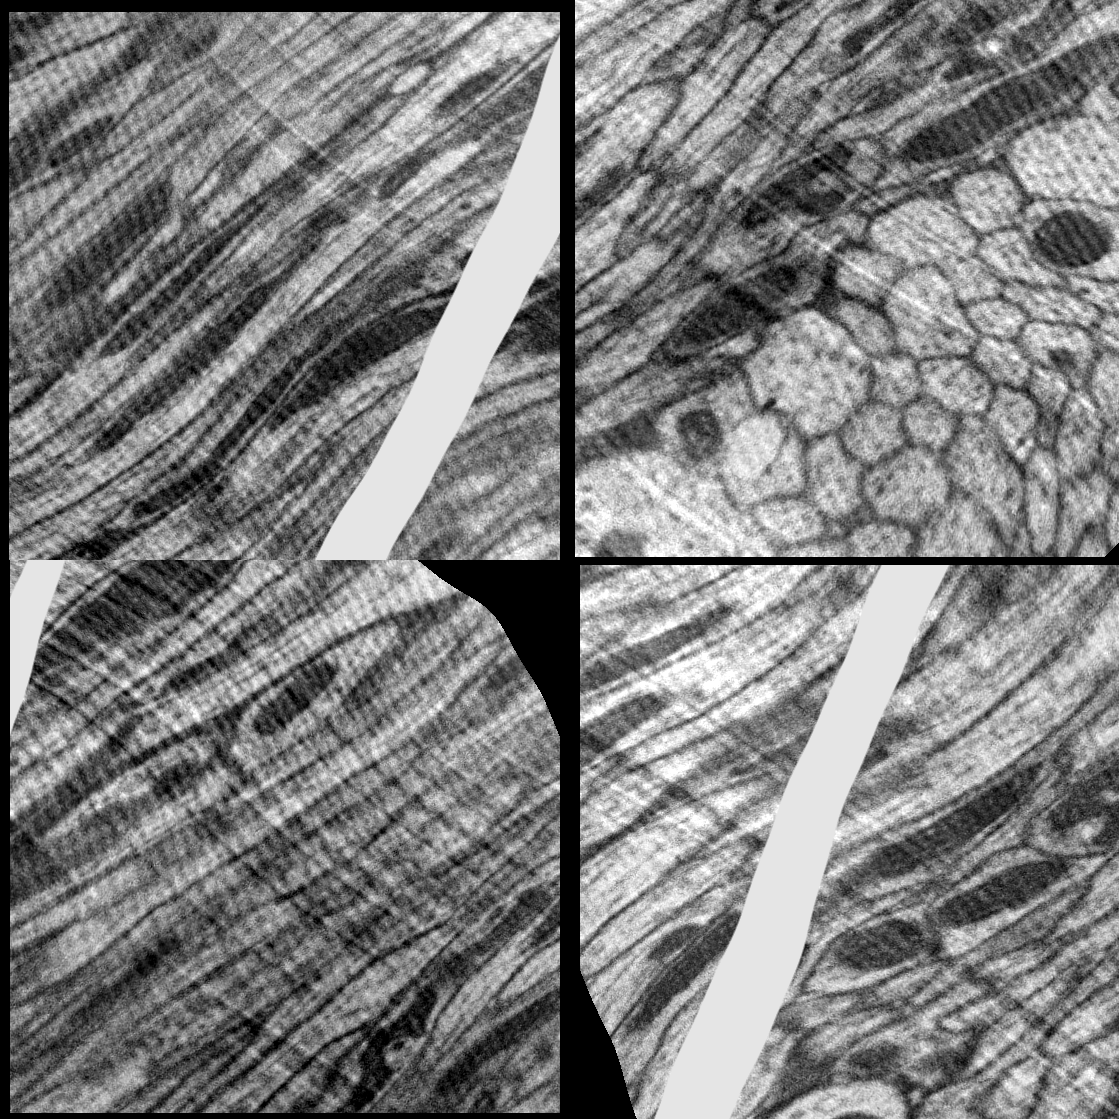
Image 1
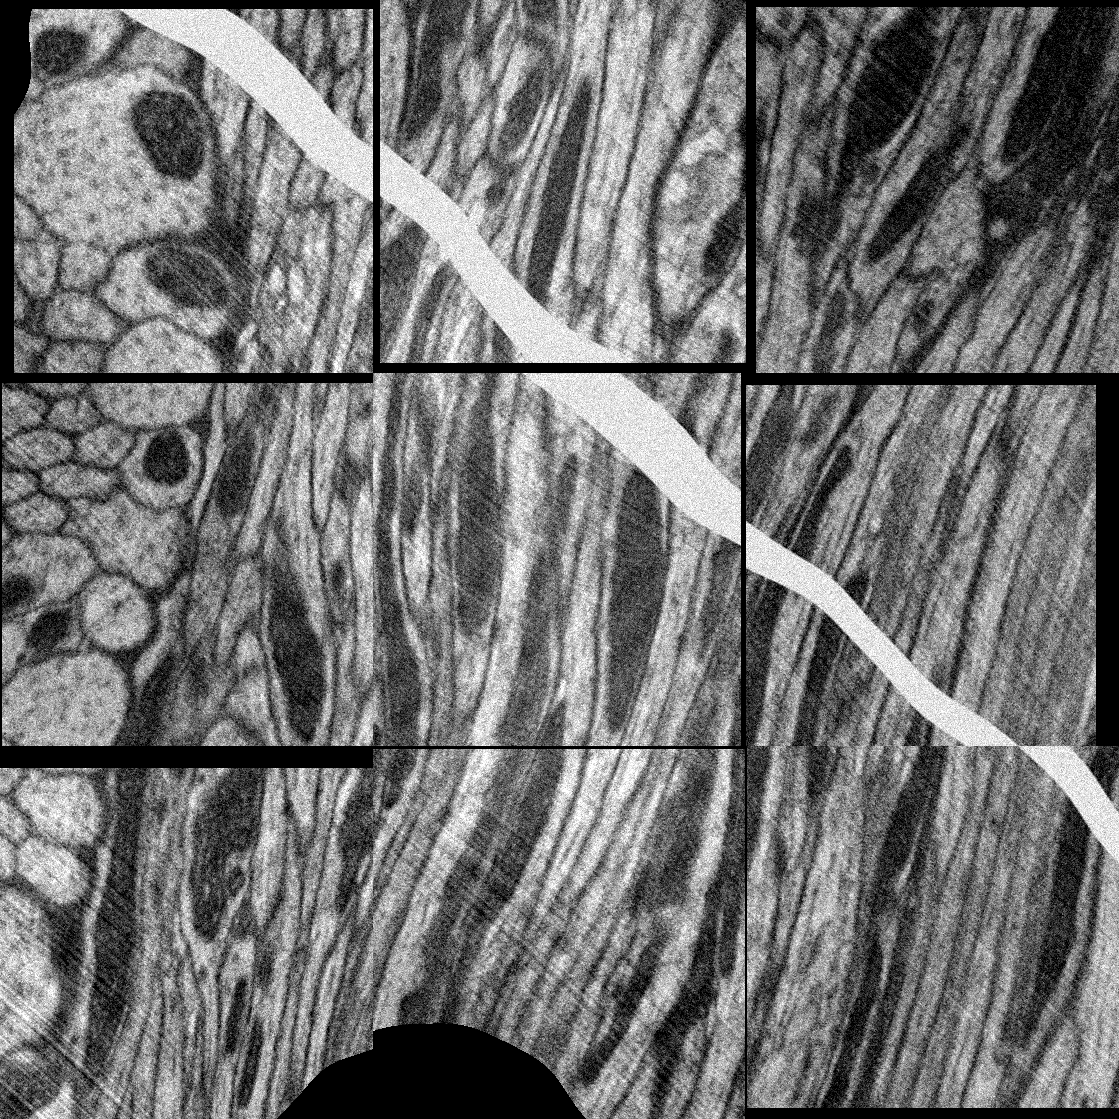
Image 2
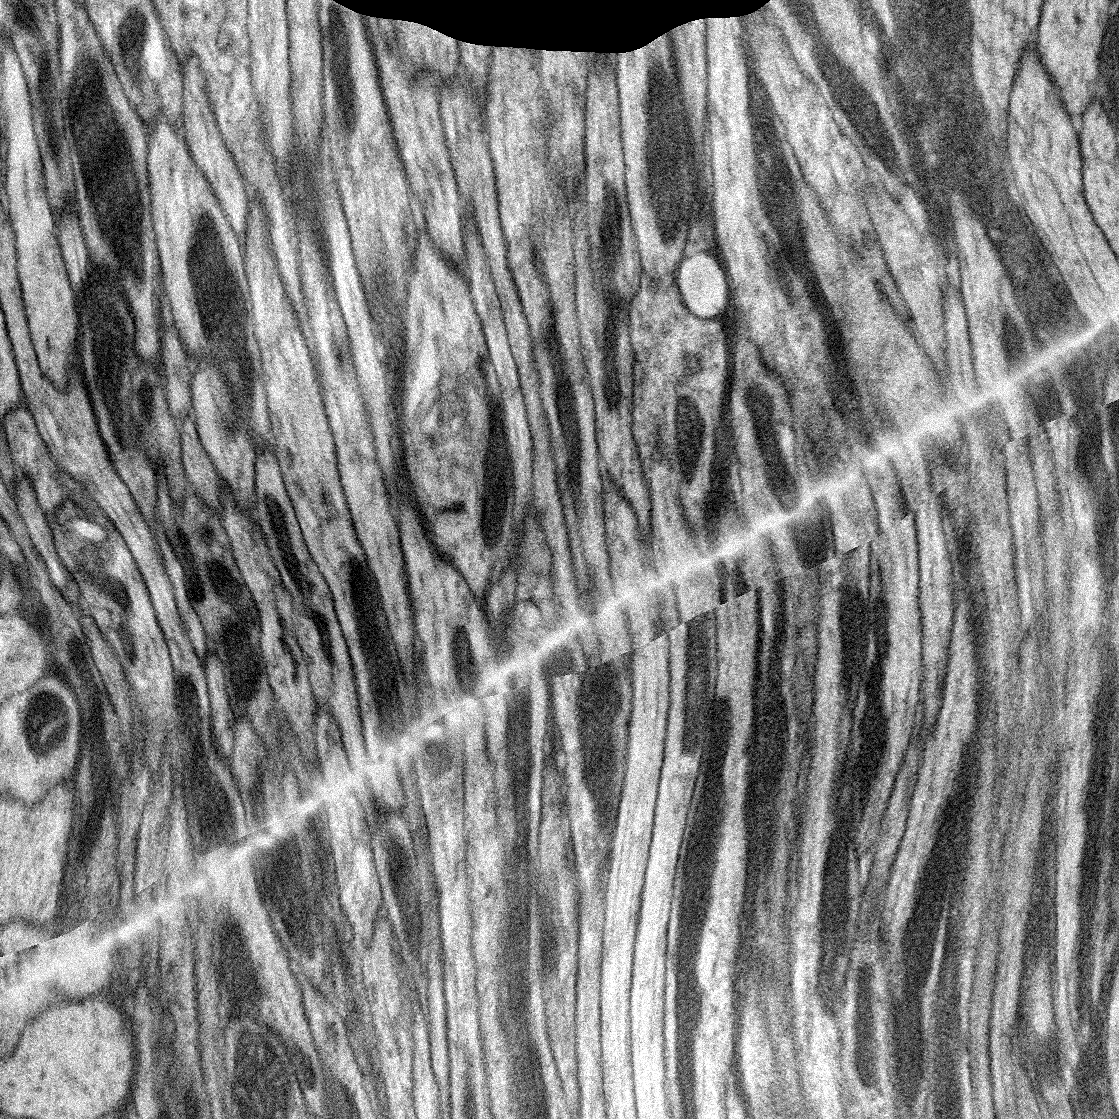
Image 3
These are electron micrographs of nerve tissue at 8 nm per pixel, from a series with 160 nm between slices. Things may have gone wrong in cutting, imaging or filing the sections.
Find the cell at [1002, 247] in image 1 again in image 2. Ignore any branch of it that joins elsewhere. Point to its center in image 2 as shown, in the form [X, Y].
[30, 571]

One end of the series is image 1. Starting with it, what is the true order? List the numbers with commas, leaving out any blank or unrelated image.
1, 2, 3

